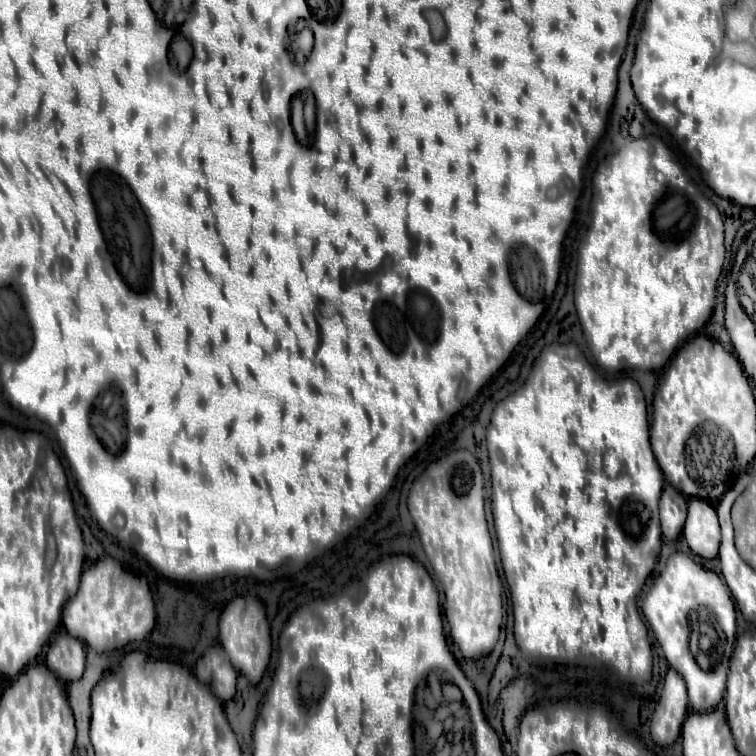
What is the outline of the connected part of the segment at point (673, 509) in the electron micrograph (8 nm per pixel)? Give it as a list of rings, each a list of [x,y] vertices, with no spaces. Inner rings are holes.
[[[666,484],[660,498],[660,524],[664,540],[676,540],[682,534],[686,510],[688,510],[686,498],[680,492],[676,492],[670,484]]]

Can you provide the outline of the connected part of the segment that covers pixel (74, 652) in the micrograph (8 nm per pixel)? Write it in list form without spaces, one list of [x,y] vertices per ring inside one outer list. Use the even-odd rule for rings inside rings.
[[[66,630],[56,632],[46,654],[48,670],[68,684],[68,682],[76,682],[82,678],[84,664],[86,664],[84,644],[72,638]]]

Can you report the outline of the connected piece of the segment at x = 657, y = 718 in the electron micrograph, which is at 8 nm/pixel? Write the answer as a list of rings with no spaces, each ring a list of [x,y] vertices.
[[[668,670],[664,690],[650,724],[650,734],[654,744],[662,748],[672,746],[680,736],[680,728],[686,714],[688,714],[688,696],[684,680],[680,680],[678,672]]]

